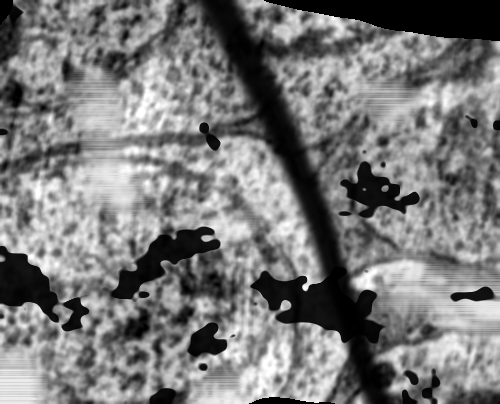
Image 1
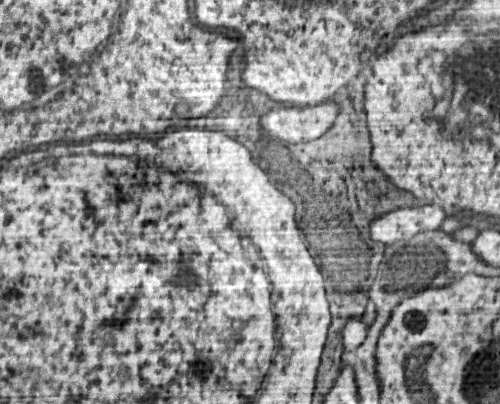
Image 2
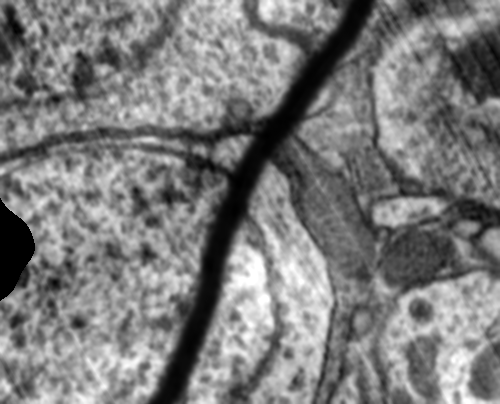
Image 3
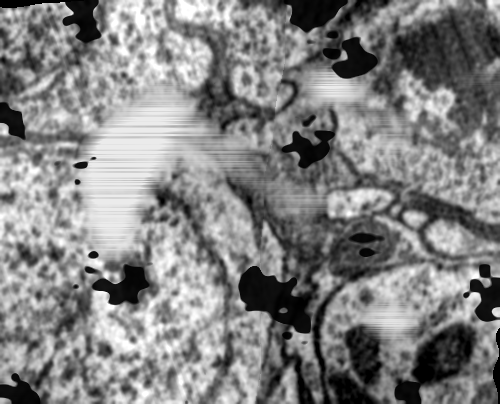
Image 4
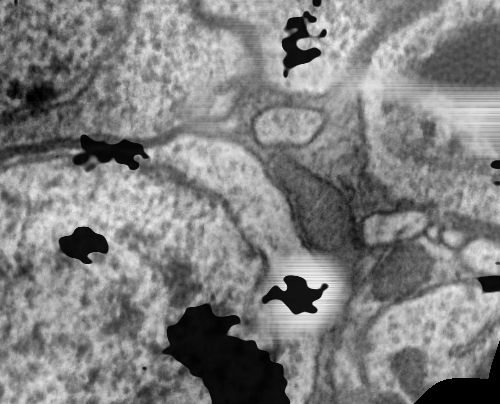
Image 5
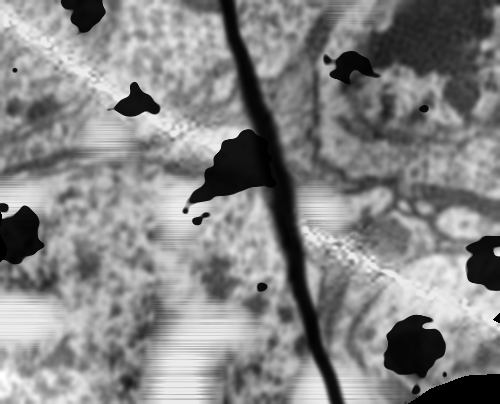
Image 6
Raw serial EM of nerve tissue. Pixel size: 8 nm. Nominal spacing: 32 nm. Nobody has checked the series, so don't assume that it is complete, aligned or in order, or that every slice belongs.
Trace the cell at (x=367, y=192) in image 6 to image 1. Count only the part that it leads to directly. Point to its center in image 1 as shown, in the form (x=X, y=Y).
(x=386, y=273)

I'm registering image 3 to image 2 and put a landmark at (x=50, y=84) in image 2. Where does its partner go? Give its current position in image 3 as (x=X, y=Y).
(x=98, y=73)

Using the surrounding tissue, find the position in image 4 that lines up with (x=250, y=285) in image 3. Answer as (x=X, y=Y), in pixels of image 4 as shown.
(x=209, y=316)

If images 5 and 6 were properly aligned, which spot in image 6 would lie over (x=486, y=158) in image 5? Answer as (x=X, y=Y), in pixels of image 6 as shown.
(x=450, y=125)

